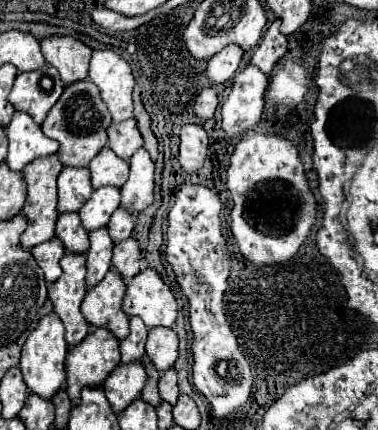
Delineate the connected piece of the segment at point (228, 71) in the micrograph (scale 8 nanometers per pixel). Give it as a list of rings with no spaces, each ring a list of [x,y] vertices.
[[[234,44],[226,46],[218,54],[214,54],[214,58],[208,60],[206,76],[210,80],[214,80],[216,84],[222,84],[222,82],[230,80],[236,74],[236,70],[238,70],[238,66],[242,62],[242,56],[244,56],[242,46],[234,46]]]

